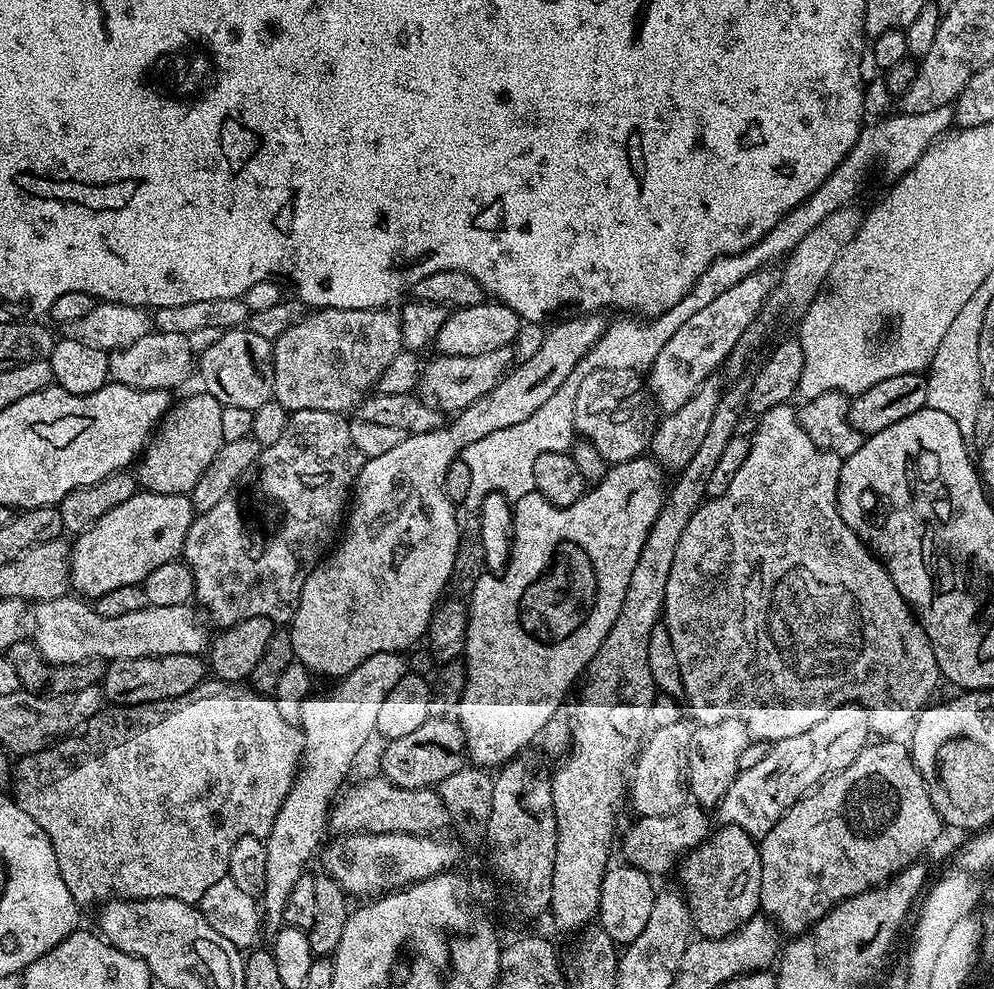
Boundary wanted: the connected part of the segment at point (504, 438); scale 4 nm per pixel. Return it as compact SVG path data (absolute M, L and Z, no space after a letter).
M952 104L935 107L934 110L924 111L922 114L885 115L875 122L865 123L860 129L858 142L850 150L845 158L833 172L828 175L826 182L810 194L808 200L804 200L794 210L787 212L772 228L762 237L760 242L744 252L733 256L723 256L715 260L711 266L694 282L694 286L684 295L682 302L674 302L670 310L666 310L661 316L651 318L620 318L607 325L600 341L587 352L580 360L580 365L575 368L566 382L554 390L554 396L547 399L530 418L524 422L518 422L518 426L506 426L506 430L494 430L494 434L486 434L486 438L478 438L470 446L466 446L462 458L466 466L470 468L470 494L467 503L472 506L479 505L491 492L501 492L511 502L520 500L526 494L536 491L534 486L534 461L538 454L547 452L568 452L574 443L574 398L578 394L580 379L588 376L591 372L602 370L647 370L651 368L654 358L658 358L658 350L670 342L670 338L698 310L710 306L718 294L730 290L730 286L742 282L750 274L754 274L759 268L770 266L774 260L783 261L818 226L820 222L826 222L830 214L834 214L840 208L847 208L853 203L852 195L860 188L860 183L868 176L868 171L880 160L880 168L891 178L899 178L922 158L922 154L931 144L935 144L941 136L945 135L954 124L954 108Z

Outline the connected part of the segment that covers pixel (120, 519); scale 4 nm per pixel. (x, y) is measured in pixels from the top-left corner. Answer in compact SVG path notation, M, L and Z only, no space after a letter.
M137 490L71 541L68 558L71 587L81 597L95 598L118 590L118 586L143 585L150 570L166 566L166 562L183 553L193 519L192 501L187 495Z

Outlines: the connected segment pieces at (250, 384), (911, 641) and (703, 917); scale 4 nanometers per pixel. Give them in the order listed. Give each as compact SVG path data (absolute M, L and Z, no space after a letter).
M246 326L229 328L221 332L218 342L210 350L199 353L198 376L203 391L209 392L224 406L242 406L242 410L255 412L267 400L273 399L272 341L254 334Z
M779 404L777 408L766 410L759 420L760 429L750 436L746 462L738 466L738 474L730 486L726 486L726 494L705 499L694 518L690 518L690 526L682 530L682 542L678 542L678 550L674 550L674 566L670 566L670 582L666 582L662 620L668 626L674 655L678 657L678 670L682 670L684 696L696 711L695 723L721 724L724 720L740 720L748 727L752 740L775 742L782 738L798 738L798 734L822 722L822 718L838 706L862 704L872 717L872 730L877 737L899 737L899 732L907 733L916 717L929 707L936 687L942 684L930 638L902 594L898 594L898 586L894 586L883 564L858 538L858 534L842 522L842 514L836 509L842 457L837 452L822 450L812 441L810 434L806 434L800 425L795 407Z
M733 824L720 826L717 829L717 832L715 829L704 843L696 845L683 857L678 868L681 884L679 887L682 889L684 899L688 902L688 909L692 911L695 931L705 940L717 940L738 931L747 920L761 911L762 862L759 843L749 832Z

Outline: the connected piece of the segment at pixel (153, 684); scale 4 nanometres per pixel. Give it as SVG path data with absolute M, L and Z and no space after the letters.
M166 654L150 658L113 660L104 669L102 696L116 706L149 704L159 700L178 698L197 688L206 679L206 664L200 656Z

